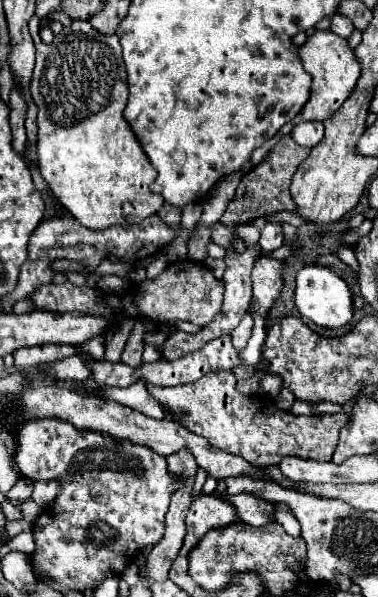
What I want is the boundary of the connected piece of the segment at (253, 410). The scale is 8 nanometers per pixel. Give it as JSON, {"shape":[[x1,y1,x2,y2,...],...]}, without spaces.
{"shape":[[232,370,208,372,192,384,162,388,146,384,150,396,172,416,178,416,190,432,206,438,214,448,238,454,254,466,274,466,280,456,300,456,312,460,332,460,338,444,338,434,348,422,346,414,296,416,286,410,276,410,274,398,260,394,240,394]]}

